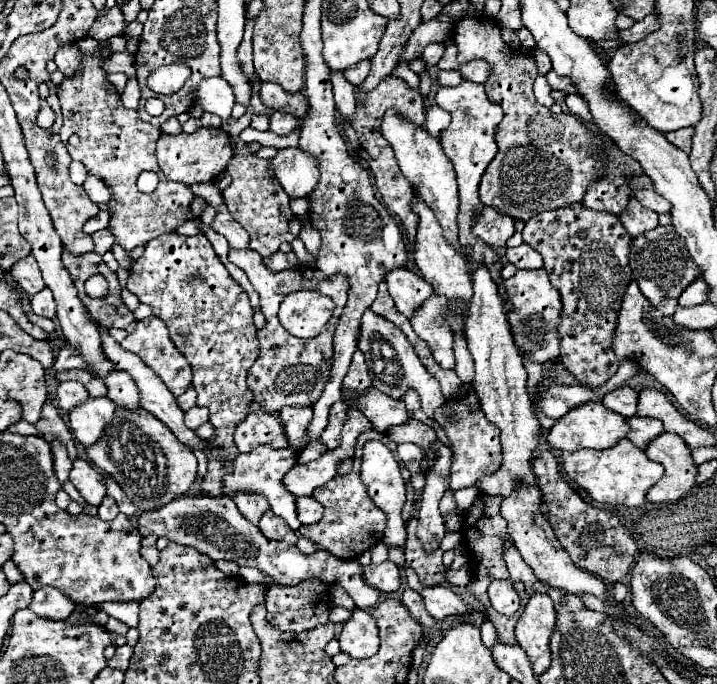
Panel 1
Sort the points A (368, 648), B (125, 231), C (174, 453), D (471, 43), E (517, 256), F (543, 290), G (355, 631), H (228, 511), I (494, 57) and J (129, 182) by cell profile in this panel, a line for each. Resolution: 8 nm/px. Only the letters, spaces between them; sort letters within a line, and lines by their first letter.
A G
B J
C
D I
E
F
H

